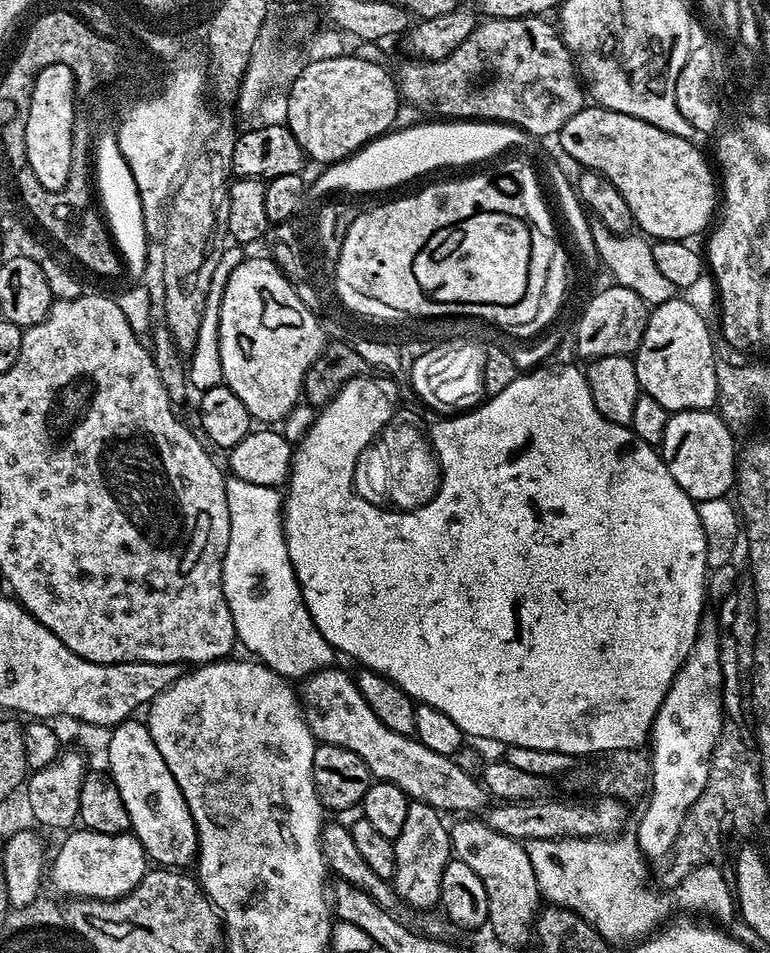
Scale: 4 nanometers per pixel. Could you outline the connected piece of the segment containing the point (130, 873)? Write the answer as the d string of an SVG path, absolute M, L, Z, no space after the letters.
M72 830L64 837L56 857L50 860L50 884L67 898L86 900L117 900L138 882L150 870L150 861L144 852L142 842L131 831L122 834L98 834L87 830Z

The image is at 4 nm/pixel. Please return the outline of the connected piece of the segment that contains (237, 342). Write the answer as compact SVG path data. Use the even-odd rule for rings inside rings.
M246 258L234 270L234 274L230 274L222 294L218 346L222 354L224 383L234 390L234 394L238 394L238 398L242 398L253 421L272 426L275 420L290 415L296 403L301 403L304 380L313 364L324 354L326 333L318 317L304 305L302 298L298 298L294 286L271 258Z

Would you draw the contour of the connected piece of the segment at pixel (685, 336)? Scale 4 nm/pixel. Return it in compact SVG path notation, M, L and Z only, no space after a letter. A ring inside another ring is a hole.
M673 298L649 311L642 342L634 359L641 389L658 398L669 413L712 410L716 407L717 353L712 353L712 336L704 316L688 300Z

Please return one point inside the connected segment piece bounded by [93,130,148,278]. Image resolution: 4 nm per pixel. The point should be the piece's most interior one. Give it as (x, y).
(117, 193)

